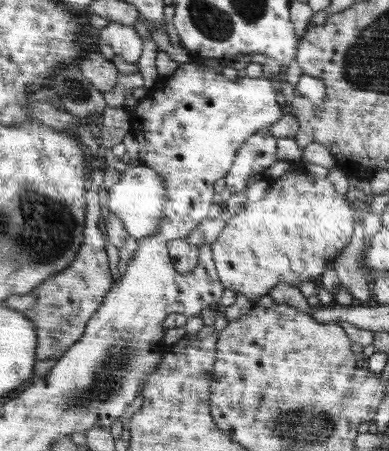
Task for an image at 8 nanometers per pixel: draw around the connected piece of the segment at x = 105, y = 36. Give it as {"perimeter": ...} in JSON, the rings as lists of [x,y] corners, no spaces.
{"perimeter":[[[110,21],[107,26],[98,30],[98,37],[127,63],[135,64],[141,57],[143,49],[143,39],[135,33],[135,30],[133,26]]]}

